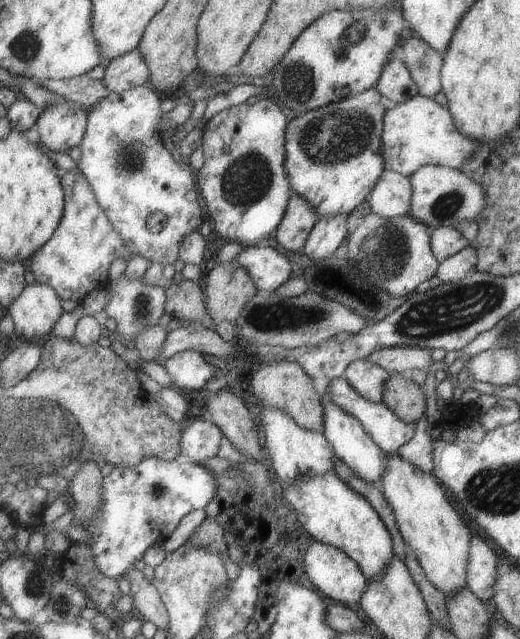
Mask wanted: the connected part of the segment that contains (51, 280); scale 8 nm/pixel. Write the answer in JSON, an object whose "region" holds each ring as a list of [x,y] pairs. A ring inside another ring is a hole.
{"region":[[[59,169],[57,173],[60,186],[62,186],[64,191],[62,216],[52,236],[44,243],[44,246],[40,246],[32,254],[26,264],[36,283],[49,286],[60,300],[72,300],[75,303],[80,303],[93,288],[102,289],[108,287],[110,283],[108,271],[113,260],[121,258],[128,261],[132,258],[132,254],[122,244],[122,238],[114,230],[110,221],[106,218],[106,214],[102,212],[102,208],[98,206],[94,192],[92,192],[90,185],[80,170],[75,169],[72,172],[66,172],[66,170]]]}

